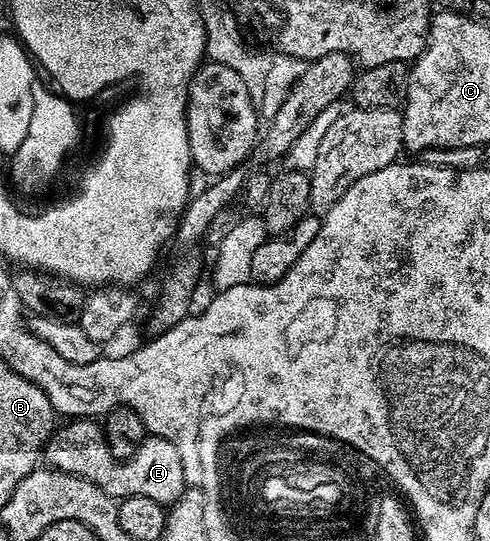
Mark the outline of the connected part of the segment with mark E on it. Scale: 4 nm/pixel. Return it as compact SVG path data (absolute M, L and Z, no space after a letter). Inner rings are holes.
M72 419L62 425L49 437L42 454L43 460L51 468L85 477L113 499L146 495L146 499L154 499L154 503L171 507L184 493L186 488L184 464L174 443L148 435L134 455L118 459L110 451L99 420Z

